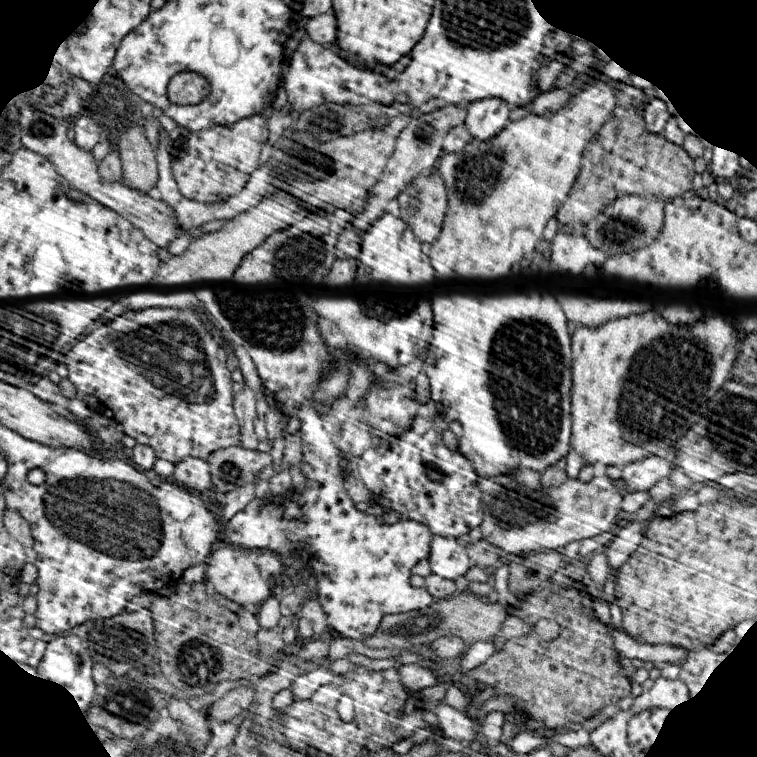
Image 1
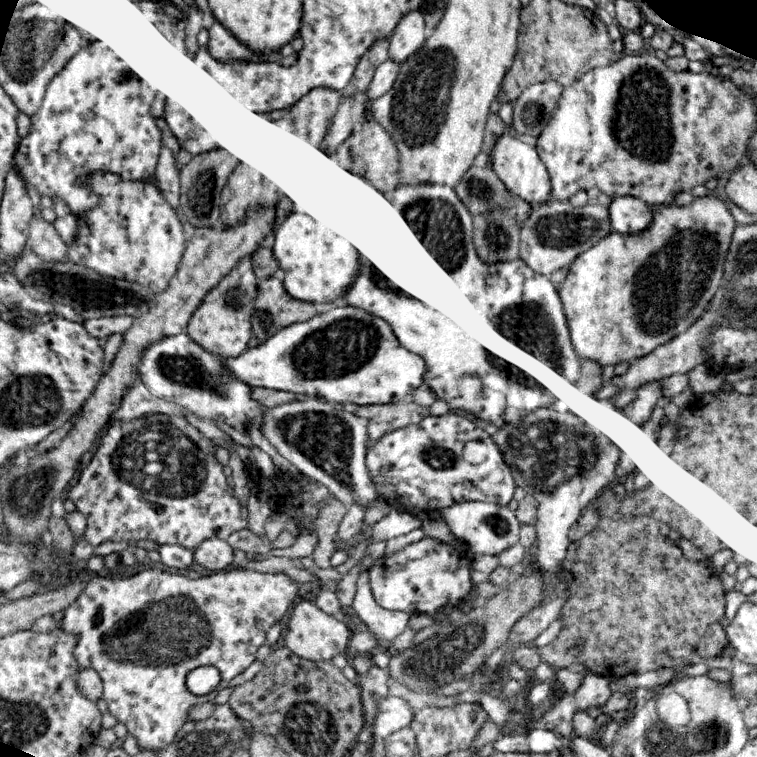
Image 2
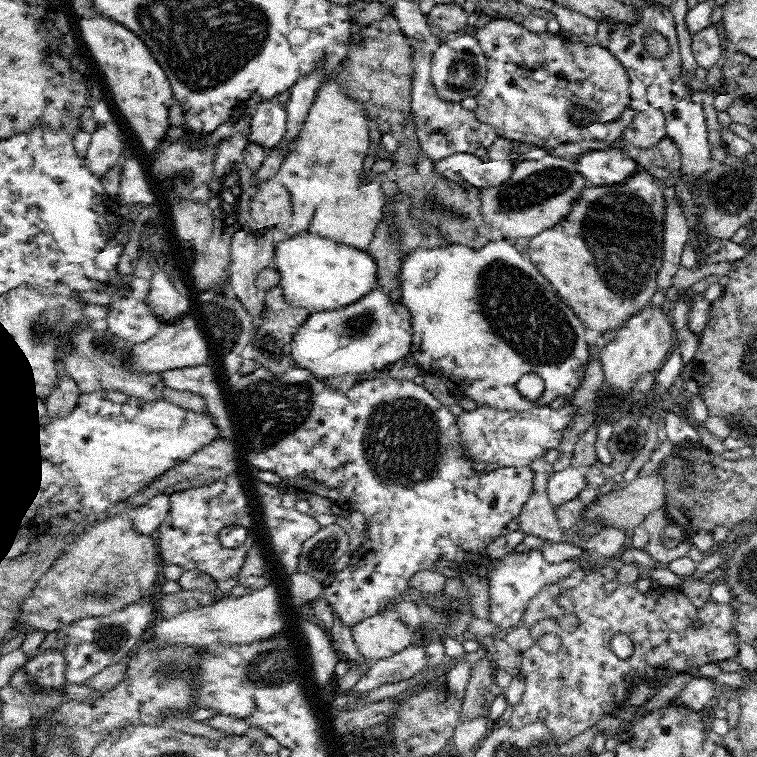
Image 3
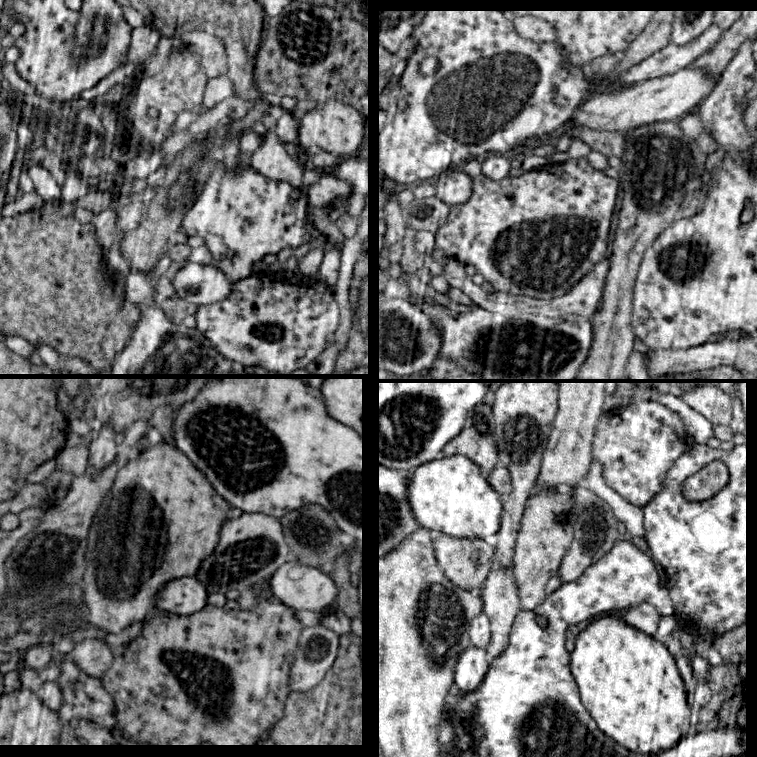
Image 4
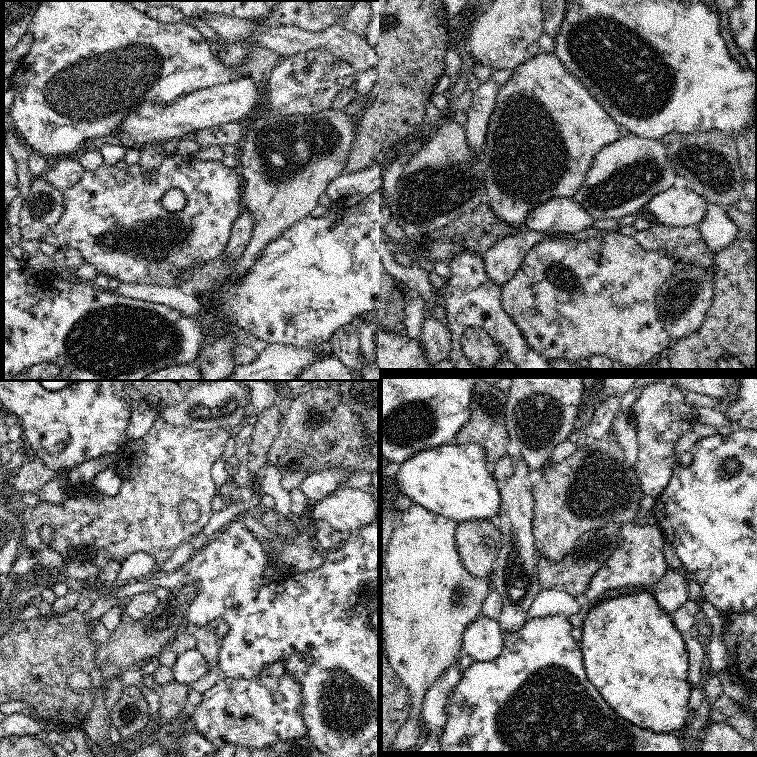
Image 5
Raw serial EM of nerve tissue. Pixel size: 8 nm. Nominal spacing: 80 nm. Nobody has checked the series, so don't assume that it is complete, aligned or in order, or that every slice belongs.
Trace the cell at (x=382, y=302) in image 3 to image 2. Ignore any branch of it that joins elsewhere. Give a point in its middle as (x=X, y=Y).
(x=343, y=356)

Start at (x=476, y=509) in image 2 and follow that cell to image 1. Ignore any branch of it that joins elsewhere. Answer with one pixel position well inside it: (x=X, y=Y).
(x=450, y=560)

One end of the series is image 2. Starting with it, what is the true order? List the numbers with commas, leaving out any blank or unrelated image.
2, 4, 1, 5, 3

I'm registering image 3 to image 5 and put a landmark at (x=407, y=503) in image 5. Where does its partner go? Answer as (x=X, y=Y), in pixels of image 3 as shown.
(x=361, y=249)

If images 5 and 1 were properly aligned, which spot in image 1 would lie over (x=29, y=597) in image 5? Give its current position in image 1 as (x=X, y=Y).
(x=527, y=727)

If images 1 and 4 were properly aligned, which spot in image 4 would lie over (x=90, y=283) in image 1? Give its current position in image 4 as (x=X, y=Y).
(x=668, y=280)

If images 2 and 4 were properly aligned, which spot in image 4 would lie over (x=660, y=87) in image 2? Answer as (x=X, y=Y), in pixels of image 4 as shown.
(x=209, y=728)

